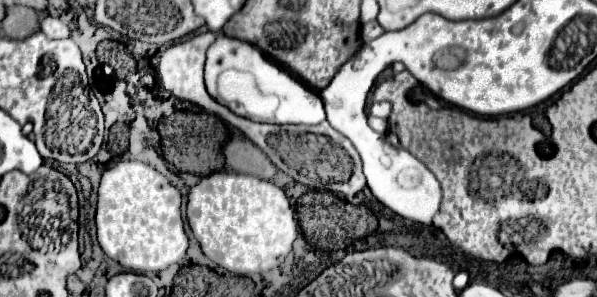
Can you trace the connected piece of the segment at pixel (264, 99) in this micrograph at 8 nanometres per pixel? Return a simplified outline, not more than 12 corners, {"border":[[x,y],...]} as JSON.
{"border":[[220,34],[208,94],[270,124],[320,124],[322,98],[256,46]]}

